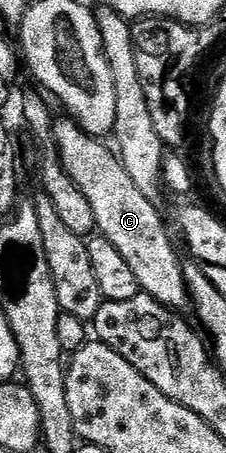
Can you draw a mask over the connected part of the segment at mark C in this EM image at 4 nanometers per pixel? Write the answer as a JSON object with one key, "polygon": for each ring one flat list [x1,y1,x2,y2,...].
{"polygon":[[71,118,57,119,54,124,54,143,57,152,60,154,60,160,64,163,64,169,78,182,78,190,86,194,86,199,90,201,90,206,94,209,94,218,99,235,104,236,114,246,118,246,118,254,126,258,130,265,130,270,134,270,134,278,138,278,140,290,143,295,152,296,160,304,173,310,184,310,189,307,188,287,184,285,184,270,182,260,176,257,176,248,172,245,172,240,168,237,168,228,164,225,164,220,160,217,160,208,151,204,134,186,134,181,130,179,130,174,126,174,124,165,121,164,119,155,107,143,101,142,97,137,87,136,81,130,80,125]]}

